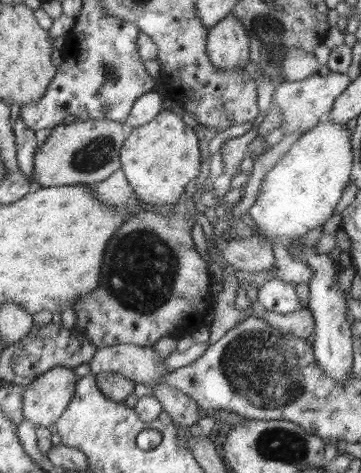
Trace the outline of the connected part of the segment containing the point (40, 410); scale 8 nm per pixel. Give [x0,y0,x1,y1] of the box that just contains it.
[23,367,79,428]

